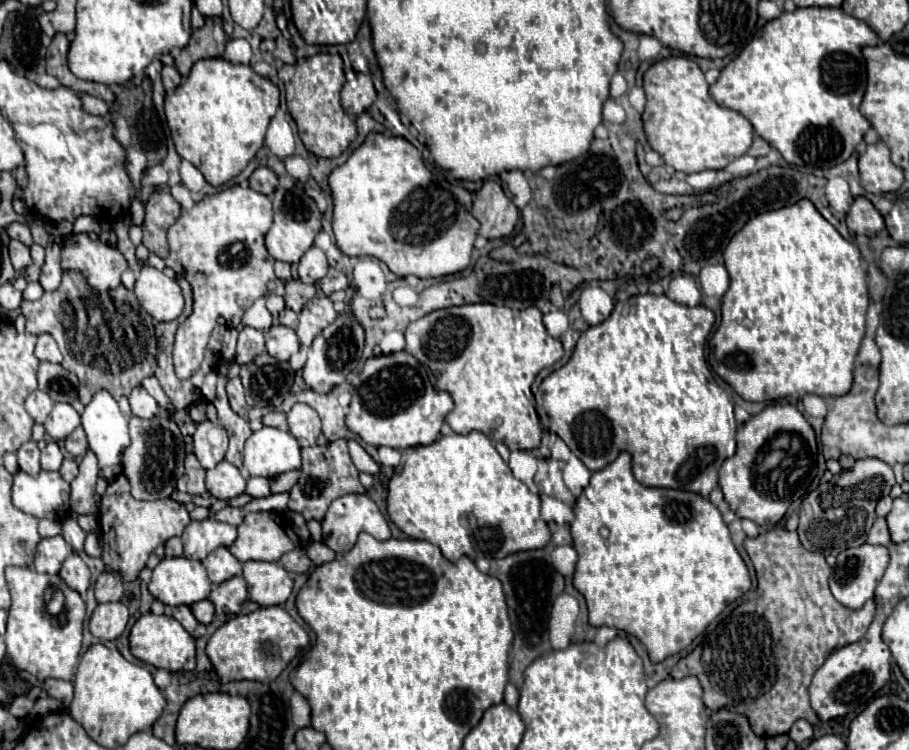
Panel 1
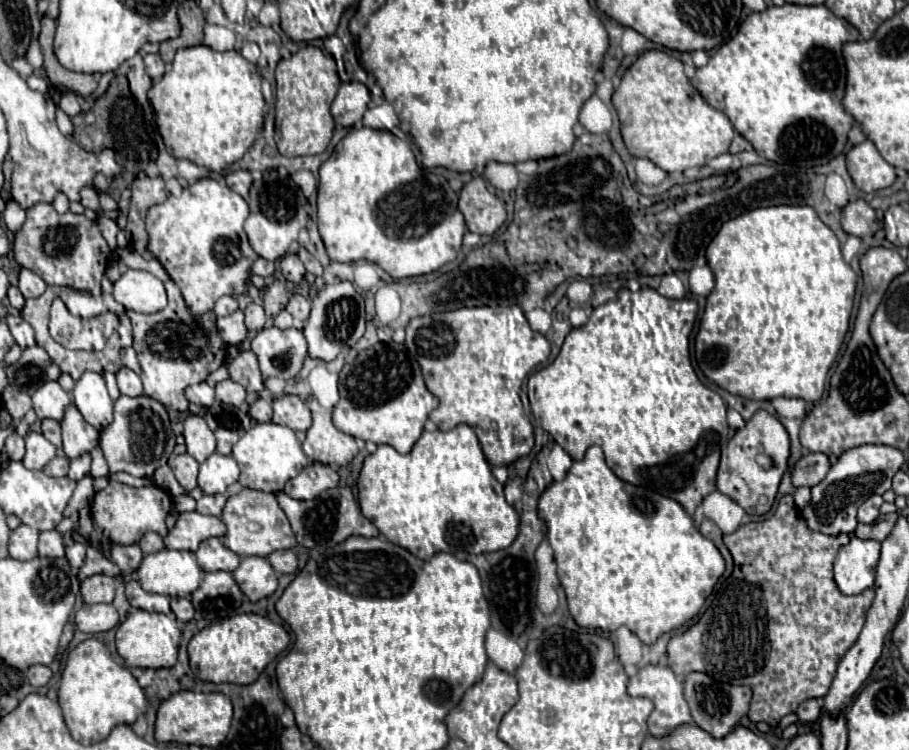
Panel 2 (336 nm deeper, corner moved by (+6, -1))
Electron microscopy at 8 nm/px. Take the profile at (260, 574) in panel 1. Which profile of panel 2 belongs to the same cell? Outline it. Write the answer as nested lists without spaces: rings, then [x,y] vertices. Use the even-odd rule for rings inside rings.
[[[244,557],[232,575],[250,601],[260,601],[272,595],[278,587],[276,571],[264,557]]]

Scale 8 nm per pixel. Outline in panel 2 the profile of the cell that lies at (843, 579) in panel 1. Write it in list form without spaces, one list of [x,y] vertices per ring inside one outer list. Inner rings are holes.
[[[852,537],[846,545],[840,547],[834,581],[844,595],[856,595],[874,585],[876,563],[880,559],[880,543],[874,539]]]

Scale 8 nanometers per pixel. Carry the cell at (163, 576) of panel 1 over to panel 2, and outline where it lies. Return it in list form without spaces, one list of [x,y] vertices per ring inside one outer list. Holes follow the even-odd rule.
[[[162,549],[158,553],[144,555],[136,573],[144,591],[168,597],[192,595],[204,575],[192,551],[174,549]]]

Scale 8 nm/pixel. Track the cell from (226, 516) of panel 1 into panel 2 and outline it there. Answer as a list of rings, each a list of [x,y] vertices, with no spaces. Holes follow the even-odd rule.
[[[202,495],[196,501],[196,511],[206,513],[206,515],[220,515],[226,505],[226,495]]]

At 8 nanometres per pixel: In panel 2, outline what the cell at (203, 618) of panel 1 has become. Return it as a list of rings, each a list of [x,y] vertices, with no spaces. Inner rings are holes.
[[[172,597],[170,599],[170,607],[172,607],[172,611],[174,611],[178,621],[186,623],[186,621],[190,621],[194,617],[194,607],[192,607],[188,597]]]

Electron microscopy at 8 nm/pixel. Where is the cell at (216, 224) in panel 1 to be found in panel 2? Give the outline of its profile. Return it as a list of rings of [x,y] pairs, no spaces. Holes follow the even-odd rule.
[[[208,177],[188,185],[180,197],[170,195],[164,203],[150,207],[150,211],[146,213],[146,229],[150,235],[148,247],[162,263],[162,267],[168,271],[172,281],[178,285],[186,305],[194,313],[202,315],[210,311],[222,295],[246,293],[246,281],[252,277],[250,265],[258,259],[242,229],[246,217],[248,217],[248,203],[238,193],[228,189],[224,183]]]

